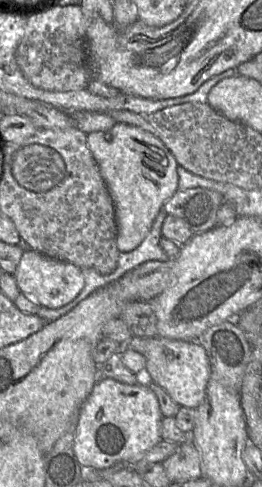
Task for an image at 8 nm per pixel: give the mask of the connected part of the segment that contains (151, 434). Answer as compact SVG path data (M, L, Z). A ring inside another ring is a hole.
M99 378L80 410L74 439L75 455L83 468L96 470L135 462L163 440L163 417L158 398L148 385Z

